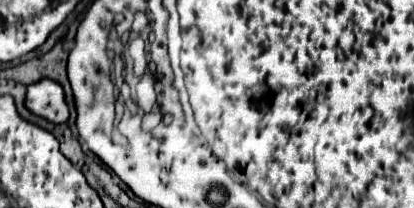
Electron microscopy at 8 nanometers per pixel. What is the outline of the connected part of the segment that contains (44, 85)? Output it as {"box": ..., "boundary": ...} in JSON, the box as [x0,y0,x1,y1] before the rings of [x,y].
{"box":[25,79,69,123],"boundary":[[[41,79],[27,87],[25,105],[53,123],[65,123],[69,119],[69,107],[63,87],[53,79]]]}

